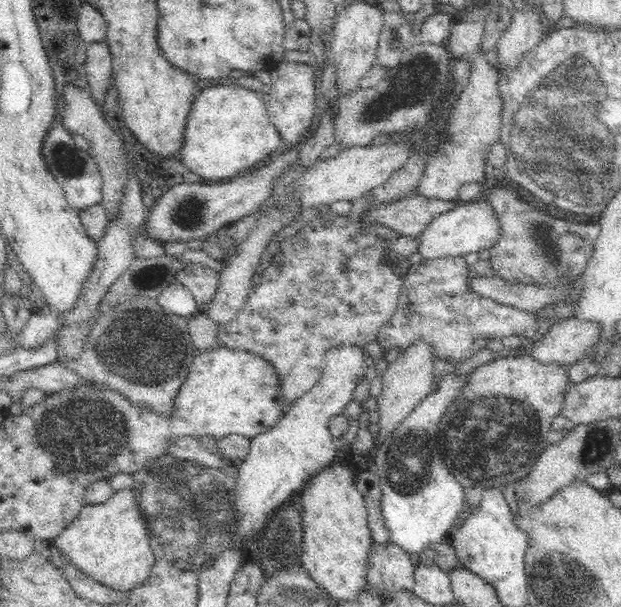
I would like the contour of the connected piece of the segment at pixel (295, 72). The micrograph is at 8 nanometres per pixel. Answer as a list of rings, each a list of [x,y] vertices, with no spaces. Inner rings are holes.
[[[287,60],[279,62],[270,71],[272,82],[267,88],[270,121],[278,129],[285,146],[300,143],[311,126],[311,118],[315,112],[315,84],[314,68],[308,63],[292,63]]]

